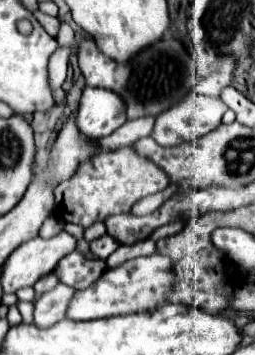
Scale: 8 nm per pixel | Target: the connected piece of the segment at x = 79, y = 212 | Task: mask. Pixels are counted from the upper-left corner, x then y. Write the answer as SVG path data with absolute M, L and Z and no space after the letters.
M133 147L103 151L83 161L75 175L59 185L59 189L55 191L57 211L63 221L89 227L91 223L103 221L109 215L129 211L139 199L163 191L167 185L169 185L167 173L163 173L163 169L157 167L147 157L141 157Z

